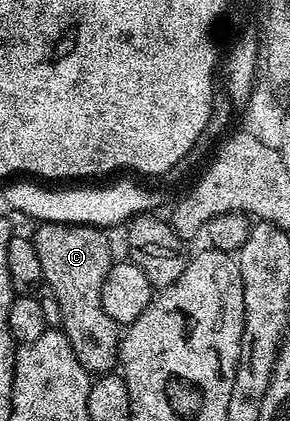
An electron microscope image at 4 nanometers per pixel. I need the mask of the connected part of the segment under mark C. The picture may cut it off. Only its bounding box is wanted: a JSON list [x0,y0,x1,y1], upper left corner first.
[32,223,120,378]

